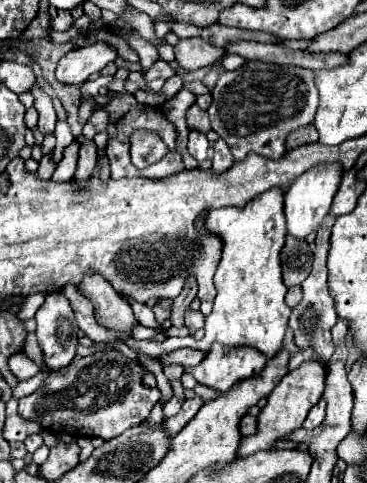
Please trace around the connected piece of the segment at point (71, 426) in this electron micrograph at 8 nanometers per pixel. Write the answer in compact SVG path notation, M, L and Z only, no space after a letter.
M115 350L95 352L93 356L73 360L67 368L53 372L31 396L21 398L19 400L19 416L41 424L43 430L51 430L51 432L67 430L67 432L73 432L75 437L76 434L79 434L78 436L101 437L111 440L111 438L119 436L123 430L145 422L151 408L161 398L159 388L149 388L141 382L141 374L143 374L141 368L133 360L125 358L123 354L119 354Z

